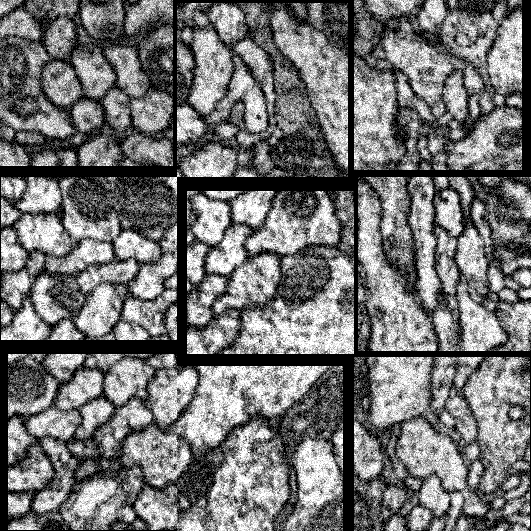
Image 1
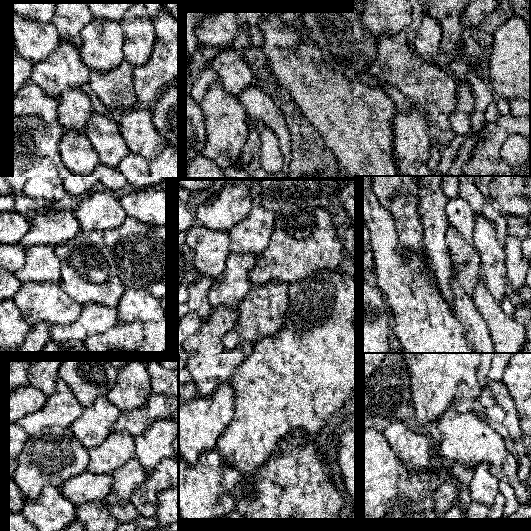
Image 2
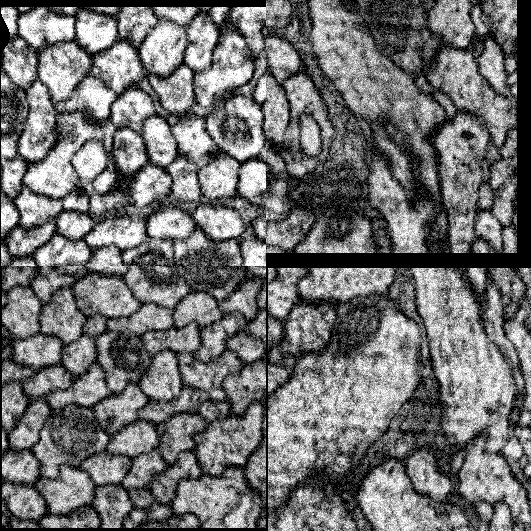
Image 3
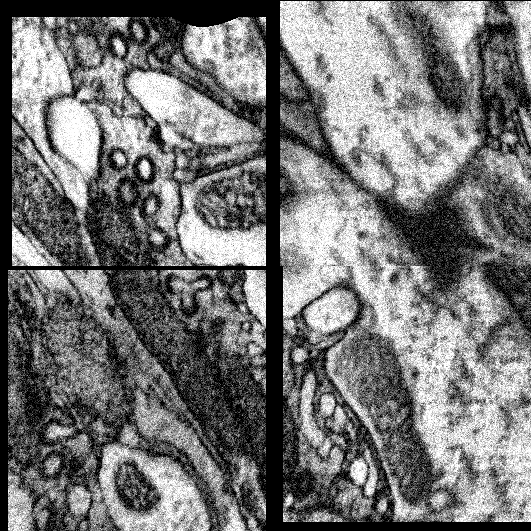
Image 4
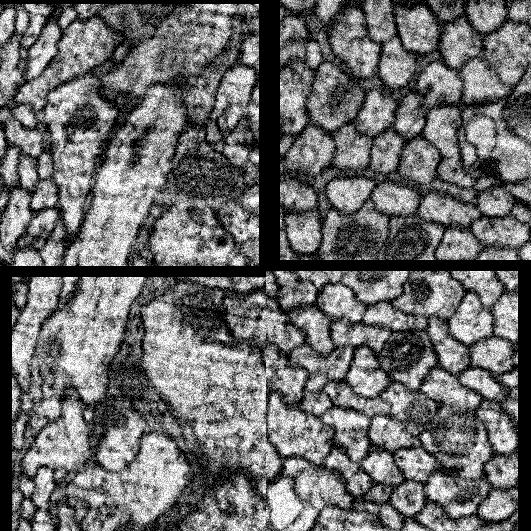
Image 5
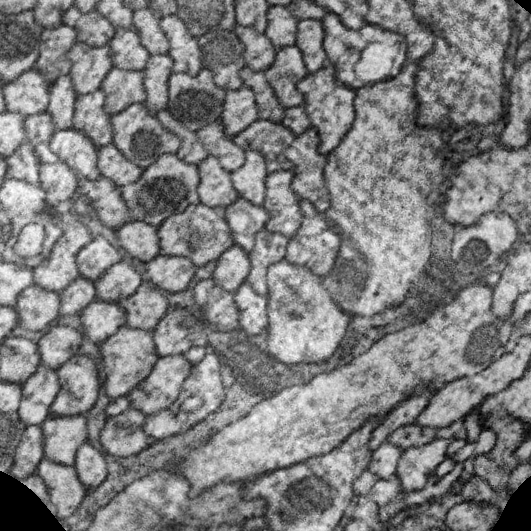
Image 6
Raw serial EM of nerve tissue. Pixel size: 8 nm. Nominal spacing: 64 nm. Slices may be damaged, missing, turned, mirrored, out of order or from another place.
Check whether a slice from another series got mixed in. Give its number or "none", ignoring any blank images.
4

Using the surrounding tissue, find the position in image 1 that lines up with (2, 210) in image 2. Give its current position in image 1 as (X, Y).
(6, 144)

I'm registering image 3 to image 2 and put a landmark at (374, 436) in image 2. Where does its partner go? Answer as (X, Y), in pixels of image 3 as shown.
(394, 472)

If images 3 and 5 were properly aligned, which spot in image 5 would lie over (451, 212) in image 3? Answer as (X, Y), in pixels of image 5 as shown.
(80, 192)

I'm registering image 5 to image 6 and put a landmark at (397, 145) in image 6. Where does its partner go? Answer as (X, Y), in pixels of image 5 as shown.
(244, 452)

